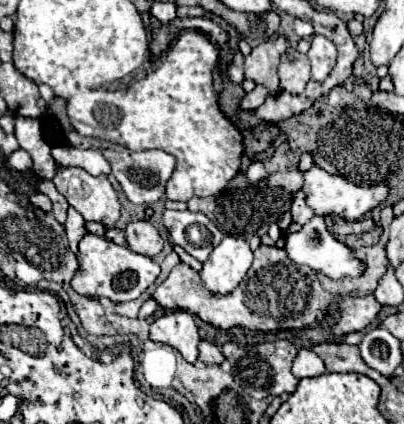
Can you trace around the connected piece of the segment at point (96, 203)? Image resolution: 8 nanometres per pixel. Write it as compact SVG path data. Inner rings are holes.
M72 166L72 168L64 168L64 170L56 172L52 182L54 182L56 190L68 200L68 204L74 206L84 216L86 222L92 220L92 222L104 224L106 228L114 228L116 220L120 218L120 200L106 176L90 176L86 170Z

